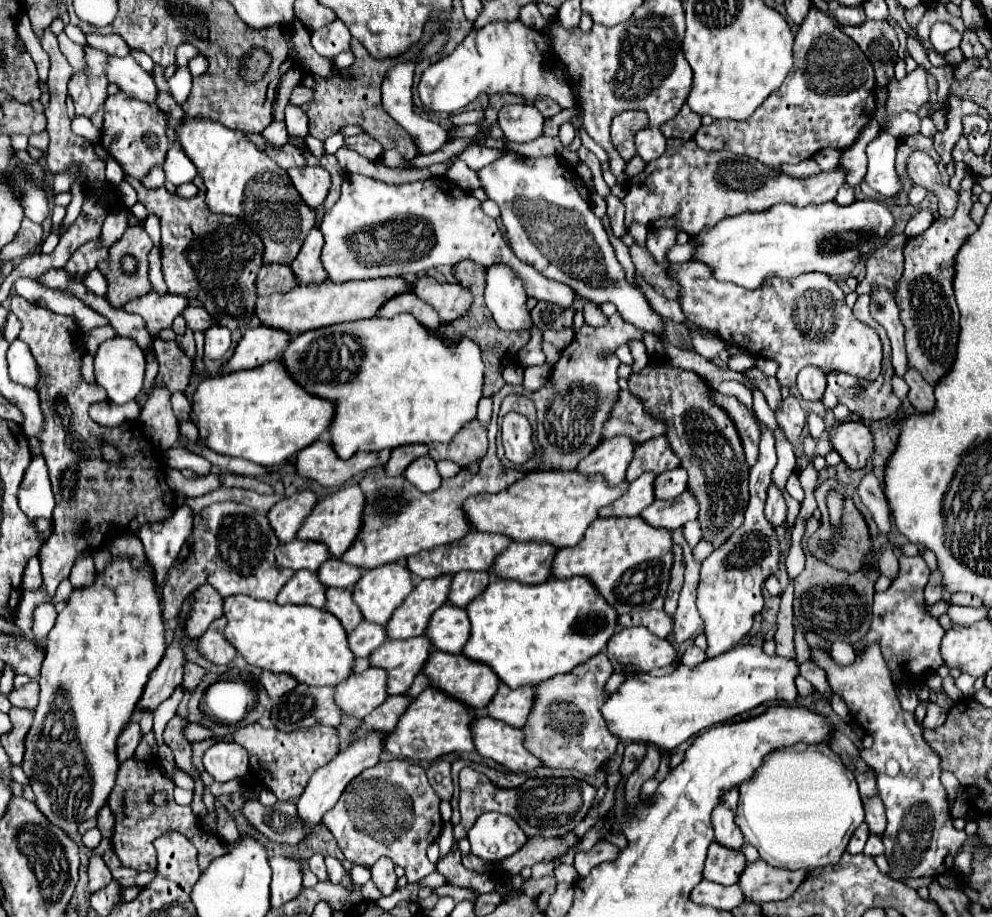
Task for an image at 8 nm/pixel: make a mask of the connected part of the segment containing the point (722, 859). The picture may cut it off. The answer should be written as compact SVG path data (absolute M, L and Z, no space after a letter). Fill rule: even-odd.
M712 841L704 863L704 879L722 885L734 885L738 883L746 865L748 861L742 849L730 849Z

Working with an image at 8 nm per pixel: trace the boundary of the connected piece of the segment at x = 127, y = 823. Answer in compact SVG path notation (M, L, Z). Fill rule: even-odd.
M130 757L120 765L118 781L116 781L116 787L114 787L114 791L108 799L108 807L110 807L110 811L114 813L114 819L116 819L112 847L114 847L114 851L120 857L124 867L134 867L138 871L154 869L156 867L154 841L158 837L162 837L162 833L168 833L168 831L180 831L190 841L194 841L202 869L206 869L206 865L210 865L212 859L216 859L216 857L220 857L222 853L228 851L226 843L222 843L220 837L216 837L216 835L212 835L212 833L208 833L200 827L200 821L192 815L190 807L180 807L180 805L174 803L172 789L174 789L172 779L168 779L162 773L162 767L156 761ZM158 791L166 793L166 797L168 797L168 803L162 805L162 807L156 807L150 801L150 797Z

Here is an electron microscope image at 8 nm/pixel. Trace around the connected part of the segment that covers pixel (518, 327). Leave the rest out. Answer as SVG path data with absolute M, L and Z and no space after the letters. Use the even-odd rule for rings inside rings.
M506 265L488 267L484 301L490 309L496 325L504 331L530 331L534 327L528 307L526 291L522 281L514 277Z

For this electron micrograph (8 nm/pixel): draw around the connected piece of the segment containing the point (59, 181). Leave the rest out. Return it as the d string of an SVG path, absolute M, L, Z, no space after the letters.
M72 167L70 173L66 175L56 175L54 177L54 185L52 185L52 195L60 195L64 191L70 191L70 185L72 185L72 175L76 173L76 167Z

